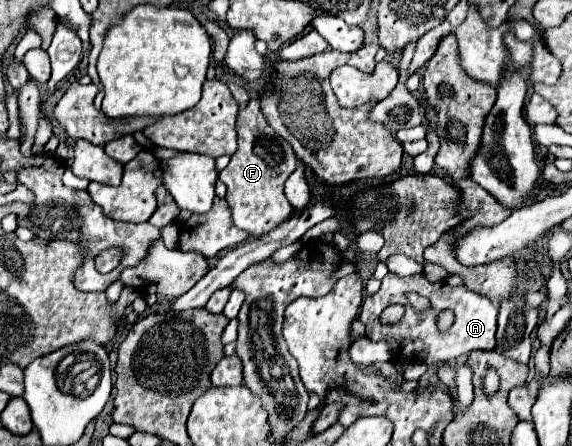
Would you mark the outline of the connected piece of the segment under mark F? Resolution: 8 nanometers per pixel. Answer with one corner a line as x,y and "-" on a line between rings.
252,98
246,108
238,110
236,132
238,150
230,158
230,164
218,174
218,178
228,188
226,202
232,210
234,224
250,232
250,236
264,236
292,216
294,208
284,196
284,182
294,172
298,158
292,146
268,126
266,118
260,112
260,102
256,98

